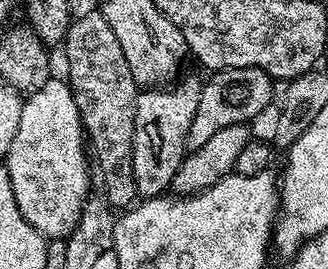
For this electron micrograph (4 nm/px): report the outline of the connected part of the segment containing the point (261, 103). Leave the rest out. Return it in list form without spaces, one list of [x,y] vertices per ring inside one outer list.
[[[221,69],[208,77],[211,78],[203,81],[197,115],[193,115],[193,123],[189,127],[188,150],[204,146],[213,131],[221,131],[221,127],[251,123],[271,101],[273,78],[260,69]]]

